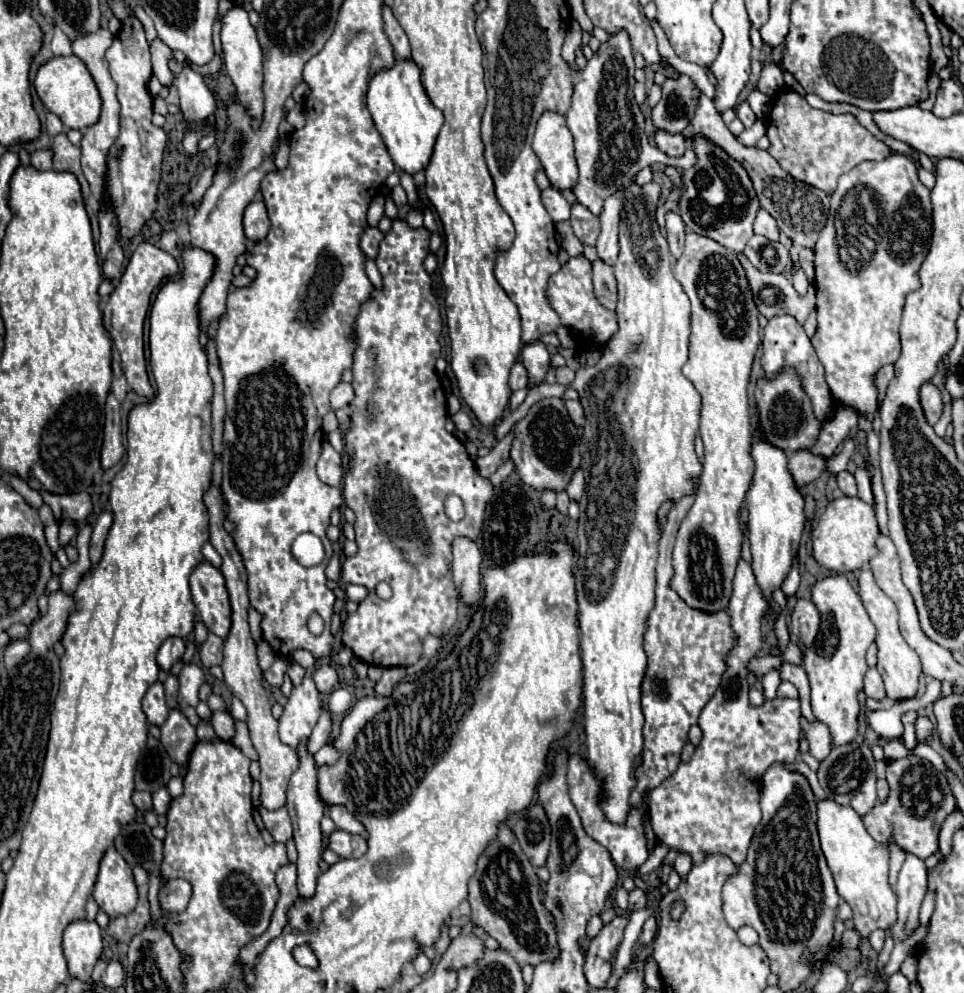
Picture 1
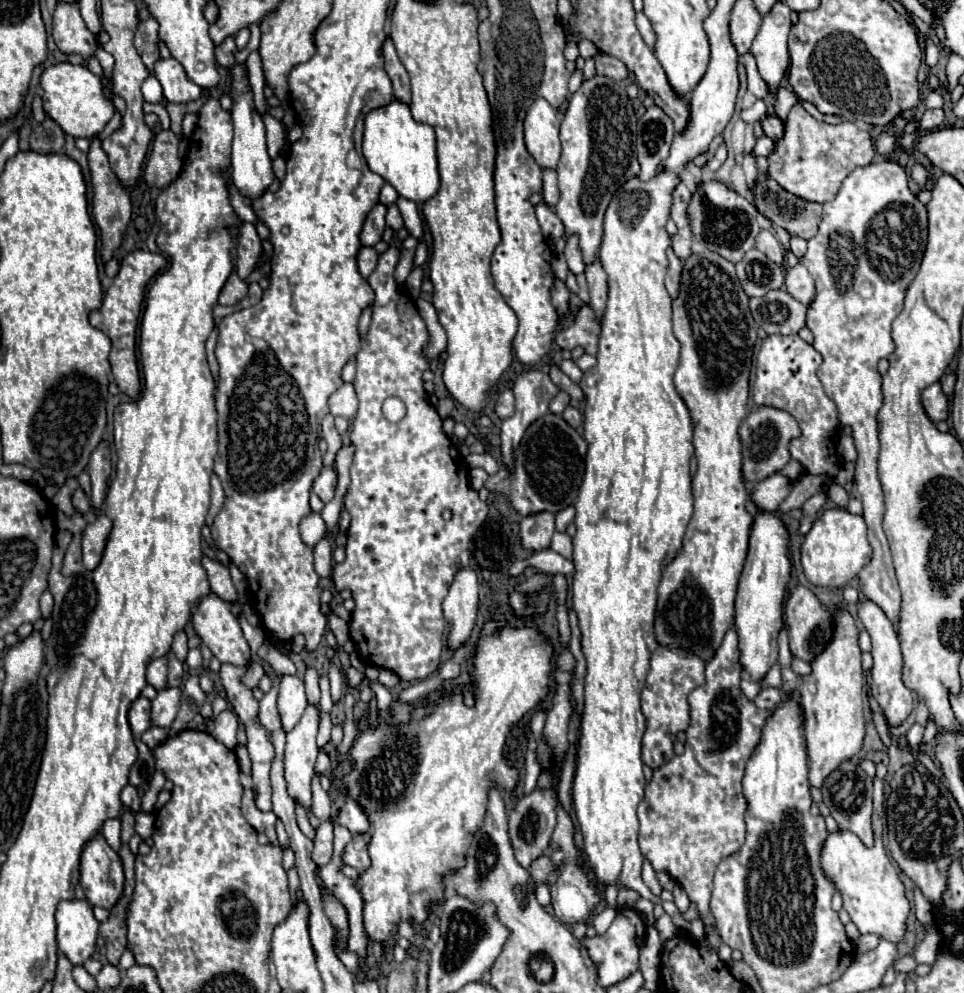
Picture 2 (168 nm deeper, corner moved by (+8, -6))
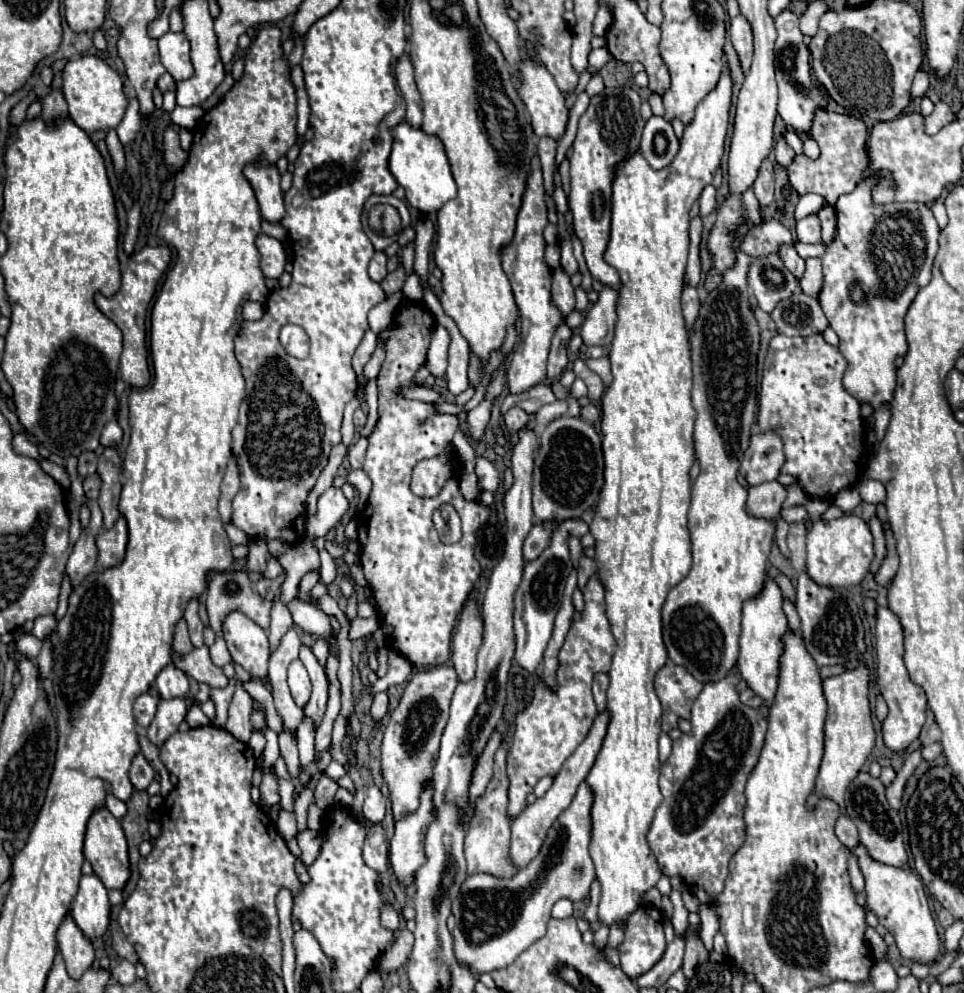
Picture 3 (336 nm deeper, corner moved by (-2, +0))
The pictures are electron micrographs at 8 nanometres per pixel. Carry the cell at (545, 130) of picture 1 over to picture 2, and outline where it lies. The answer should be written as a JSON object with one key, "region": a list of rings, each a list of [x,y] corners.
{"region":[[[536,98],[524,118],[524,140],[532,158],[542,168],[556,168],[560,160],[560,116],[544,100]]]}

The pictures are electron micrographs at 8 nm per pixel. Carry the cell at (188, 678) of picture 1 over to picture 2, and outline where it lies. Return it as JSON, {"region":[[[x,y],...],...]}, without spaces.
{"region":[[[166,688],[158,692],[158,696],[152,700],[152,726],[168,728],[168,724],[172,724],[180,706],[180,694],[180,688]]]}

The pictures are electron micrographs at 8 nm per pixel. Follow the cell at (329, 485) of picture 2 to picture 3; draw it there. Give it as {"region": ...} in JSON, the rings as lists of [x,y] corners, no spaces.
{"region":[[[330,486],[318,500],[316,516],[308,518],[306,534],[312,536],[312,538],[324,536],[336,522],[342,520],[346,510],[348,510],[348,500],[344,498],[342,490]]]}

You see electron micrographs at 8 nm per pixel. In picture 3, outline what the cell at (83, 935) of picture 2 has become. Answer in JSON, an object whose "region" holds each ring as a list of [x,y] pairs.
{"region":[[[82,876],[70,914],[88,940],[94,940],[106,932],[110,922],[110,902],[108,890],[98,880],[98,876]]]}

